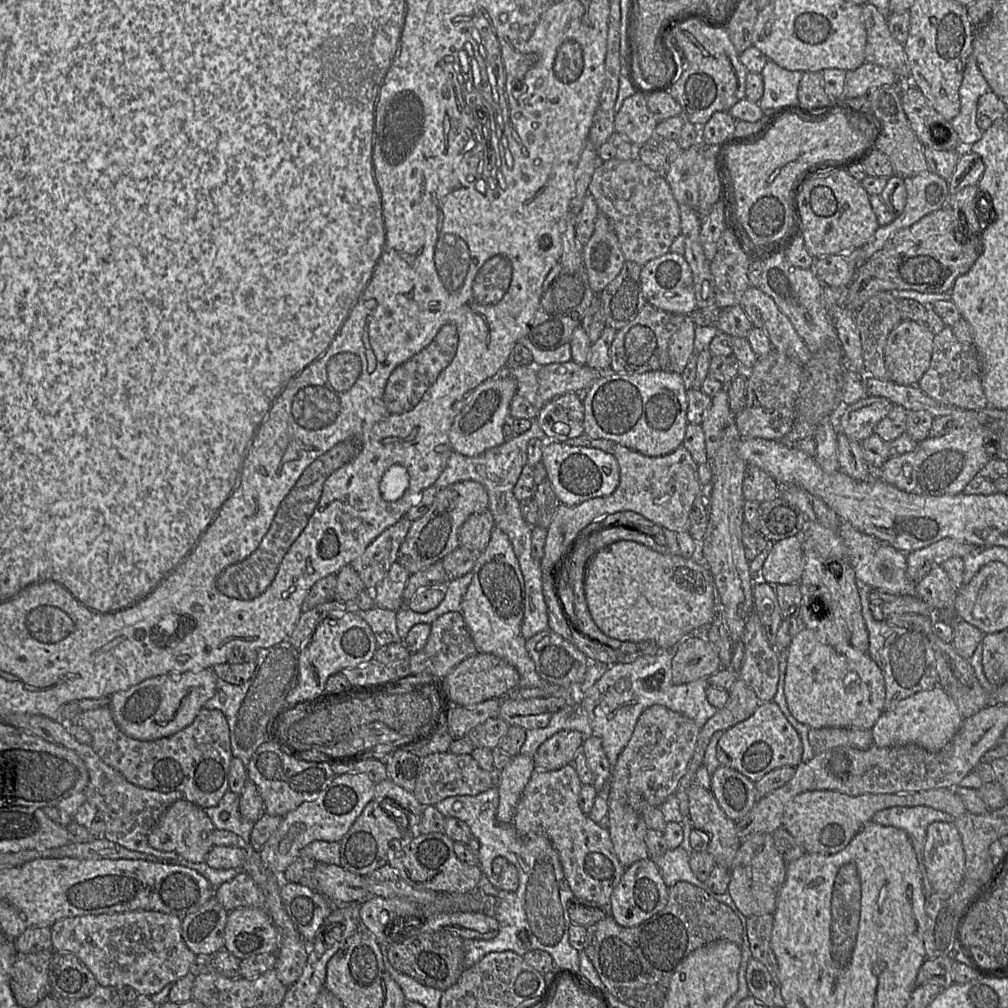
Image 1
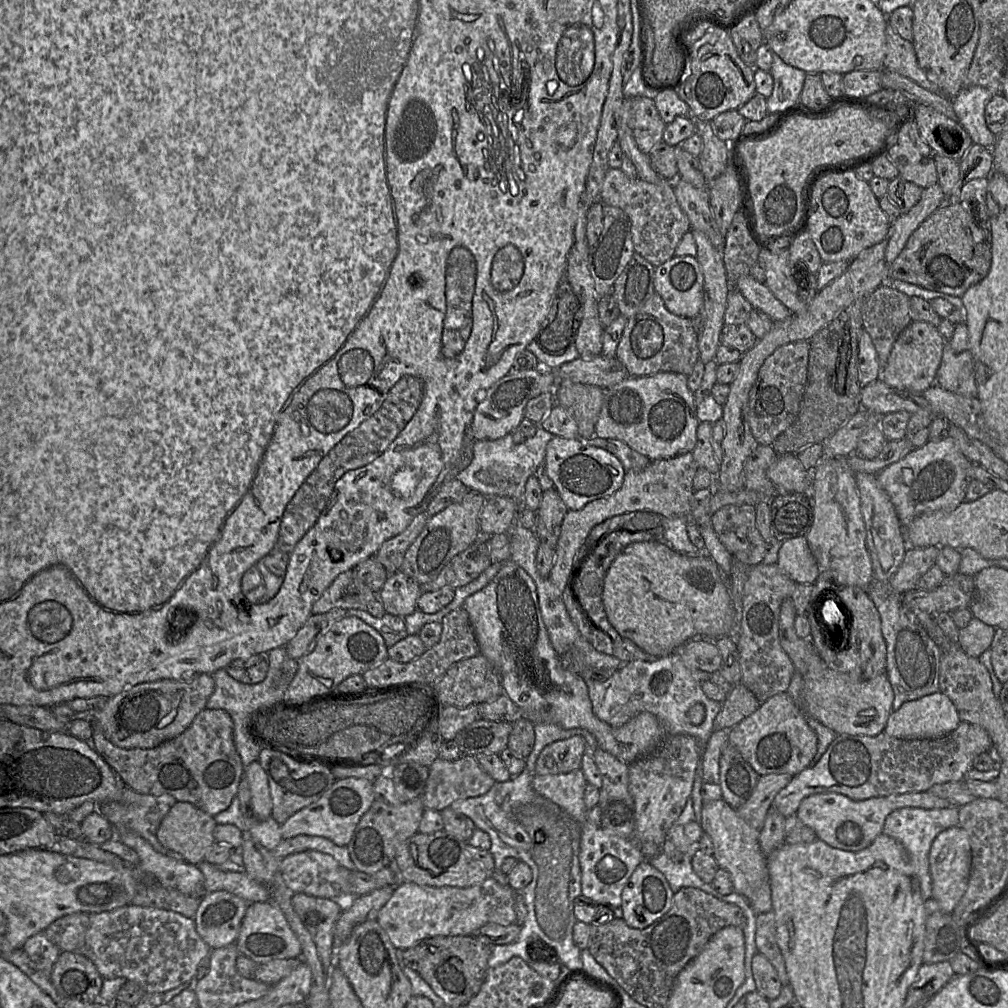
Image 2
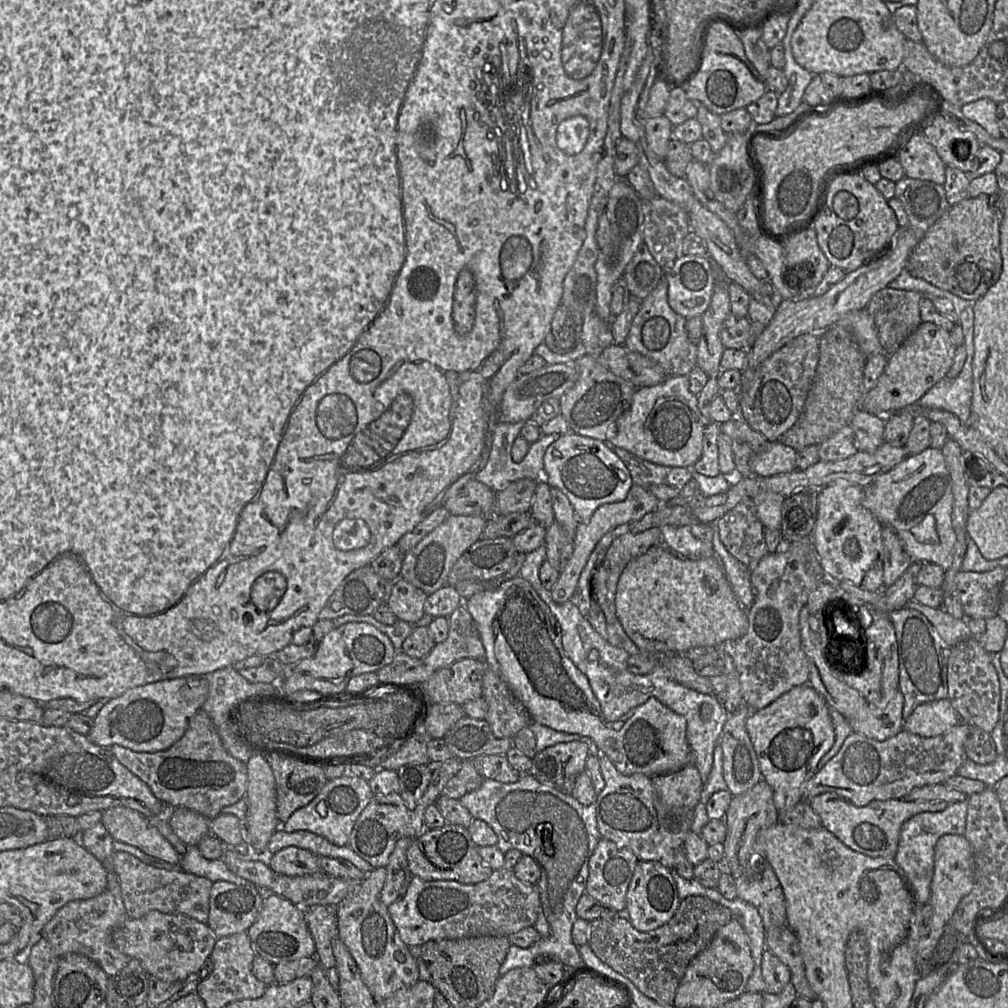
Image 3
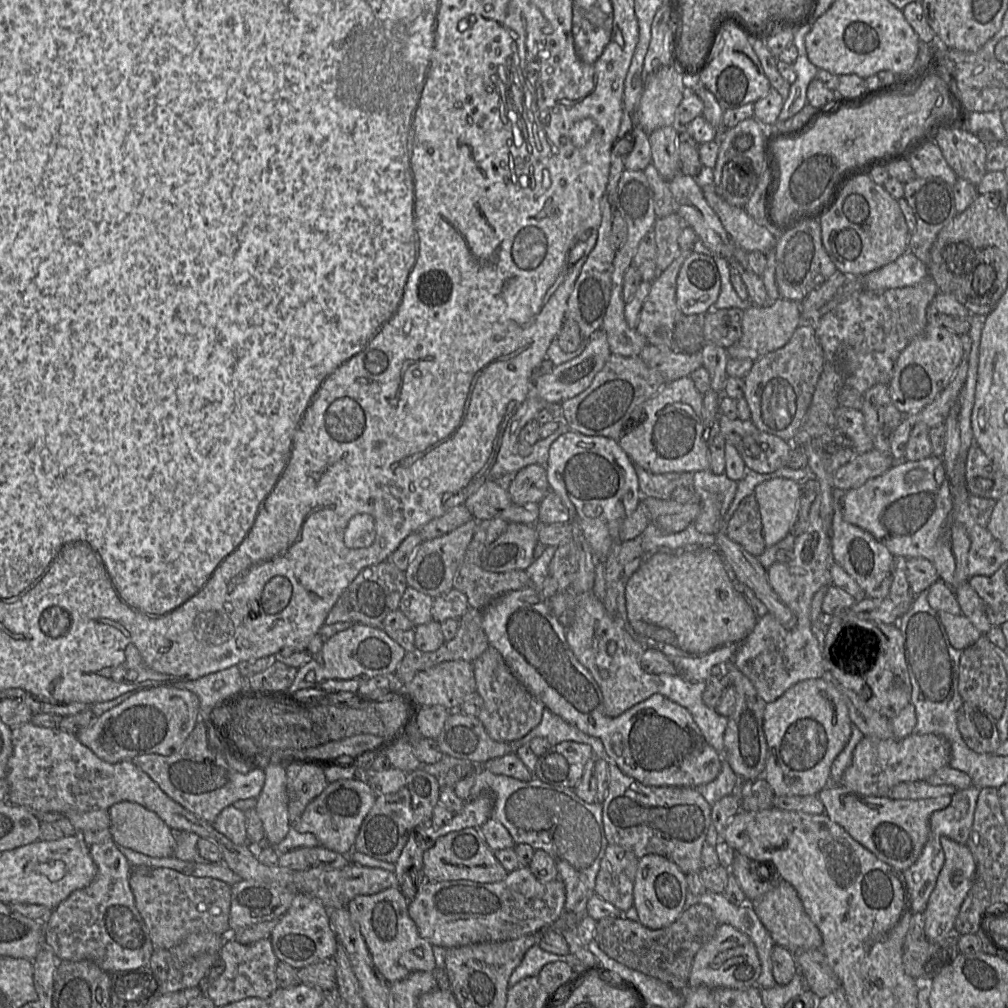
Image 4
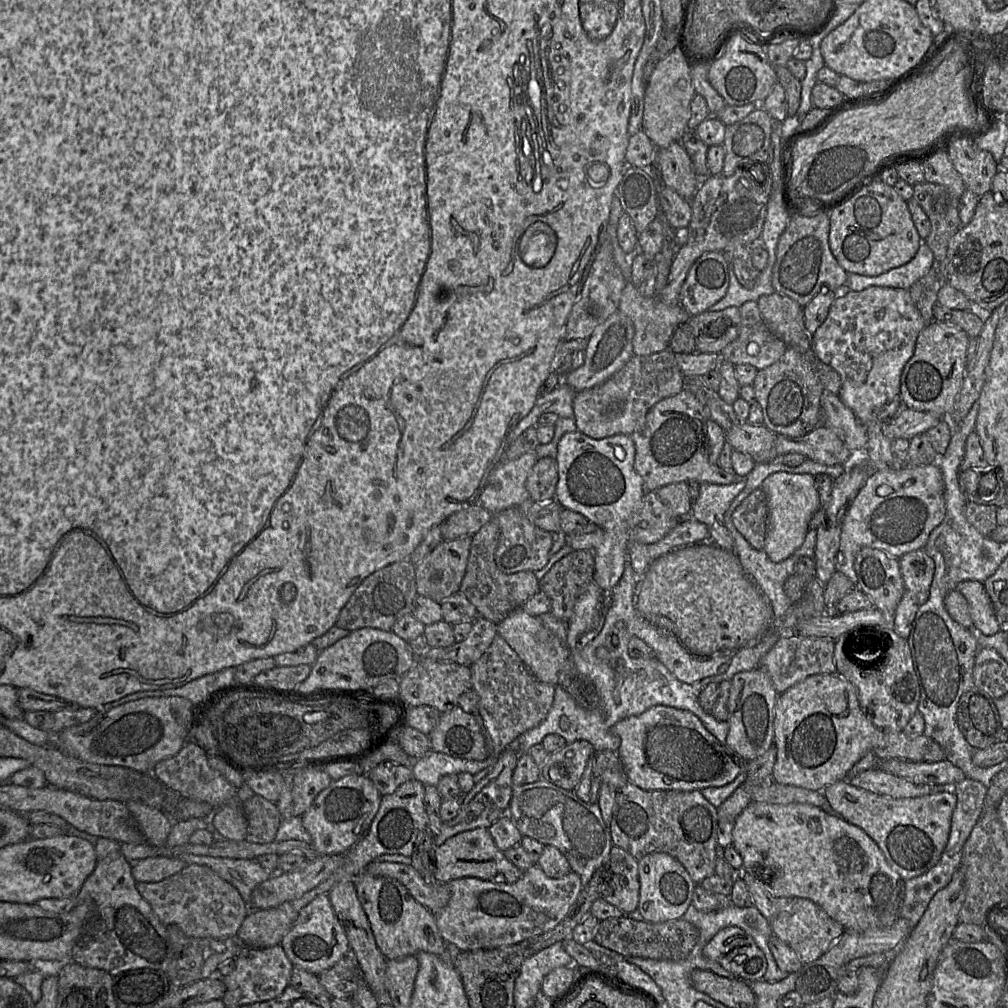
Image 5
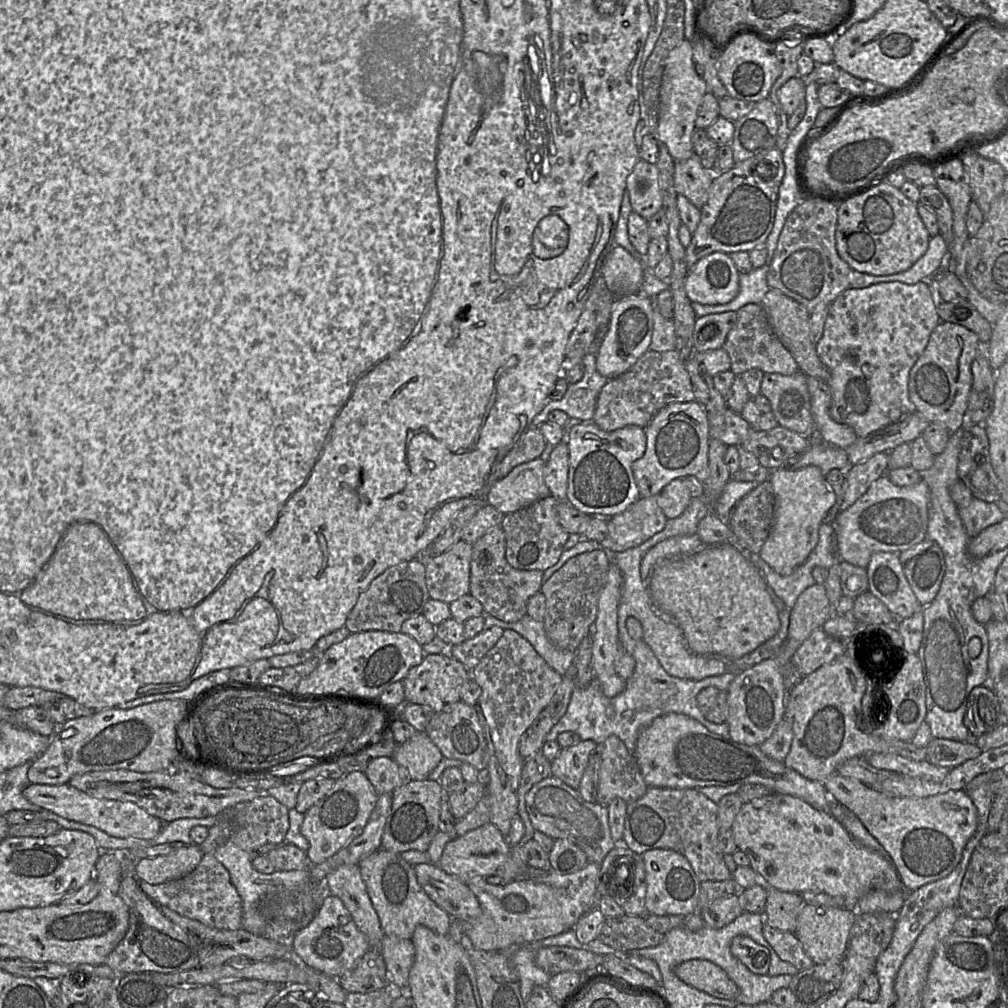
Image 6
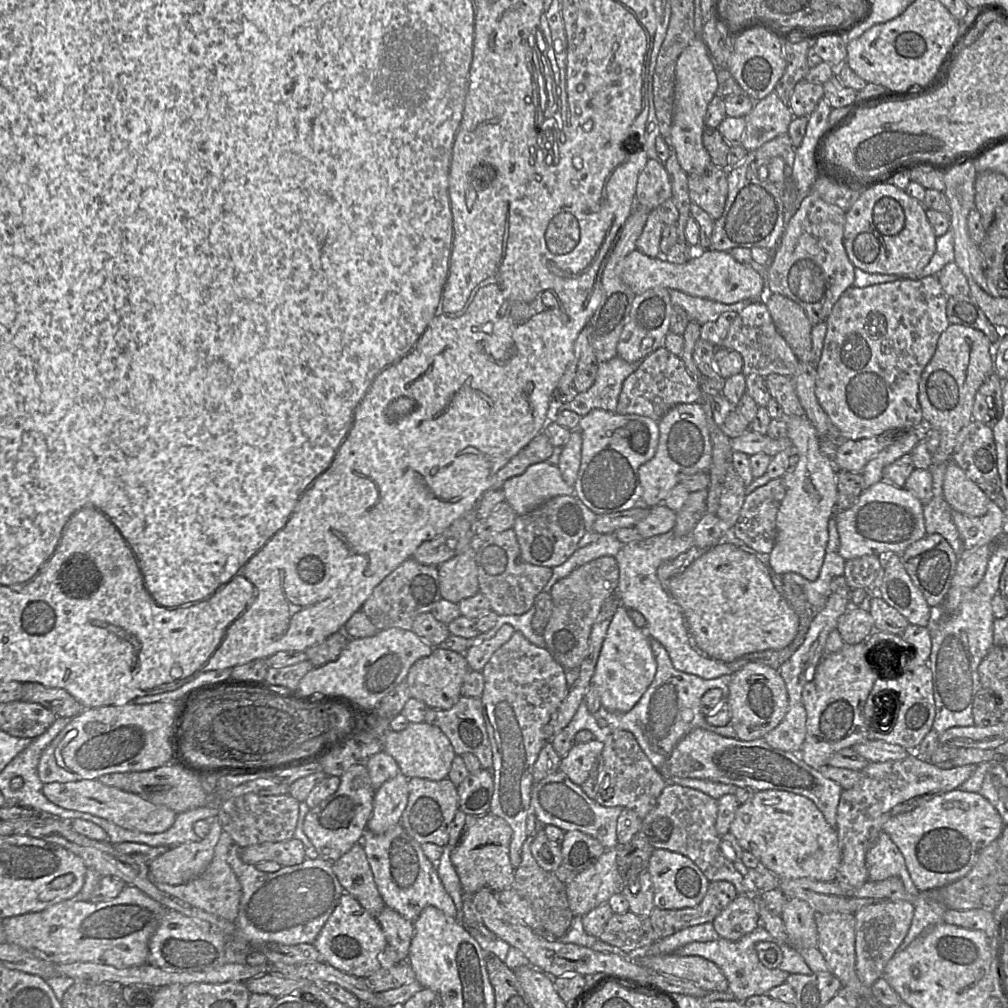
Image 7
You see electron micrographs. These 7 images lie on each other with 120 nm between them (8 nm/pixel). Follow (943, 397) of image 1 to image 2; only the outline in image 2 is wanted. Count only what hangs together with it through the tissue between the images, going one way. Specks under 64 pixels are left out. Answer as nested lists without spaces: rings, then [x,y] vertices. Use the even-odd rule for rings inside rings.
[[[946,341],[935,384],[946,391],[977,397],[978,390],[971,352],[967,349],[957,353],[951,348],[949,341]]]

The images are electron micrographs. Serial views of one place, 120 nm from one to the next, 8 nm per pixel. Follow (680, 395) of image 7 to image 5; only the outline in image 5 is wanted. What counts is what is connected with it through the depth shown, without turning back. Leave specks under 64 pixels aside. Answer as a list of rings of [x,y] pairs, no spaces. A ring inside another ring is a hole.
[[[670,349],[646,356],[634,355],[602,384],[577,393],[573,400],[577,430],[591,438],[604,439],[617,434],[630,436],[643,429],[646,415],[655,404],[686,388],[675,355]]]

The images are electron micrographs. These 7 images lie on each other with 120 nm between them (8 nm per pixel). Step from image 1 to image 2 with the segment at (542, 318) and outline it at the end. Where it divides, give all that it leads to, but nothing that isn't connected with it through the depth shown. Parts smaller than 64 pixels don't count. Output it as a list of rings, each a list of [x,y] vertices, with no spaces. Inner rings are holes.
[[[564,279],[557,287],[549,313],[536,337],[541,350],[558,356],[575,346],[582,318],[582,302]]]

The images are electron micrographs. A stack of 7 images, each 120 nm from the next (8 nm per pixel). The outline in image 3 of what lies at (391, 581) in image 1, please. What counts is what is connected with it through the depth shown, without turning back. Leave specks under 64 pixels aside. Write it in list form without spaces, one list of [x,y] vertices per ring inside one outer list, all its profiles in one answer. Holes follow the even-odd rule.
[[[400,577],[394,582],[387,606],[399,620],[414,625],[425,616],[424,603],[428,596]]]

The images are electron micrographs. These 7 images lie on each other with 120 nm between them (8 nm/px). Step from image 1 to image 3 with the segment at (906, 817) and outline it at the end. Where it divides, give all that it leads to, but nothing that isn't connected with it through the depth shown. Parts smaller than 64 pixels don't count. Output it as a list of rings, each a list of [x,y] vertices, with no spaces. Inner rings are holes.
[[[967,799],[948,804],[940,812],[921,812],[908,819],[901,828],[894,860],[905,873],[914,898],[920,905],[929,903],[934,873],[934,848],[937,840],[948,834],[964,835],[966,829]]]

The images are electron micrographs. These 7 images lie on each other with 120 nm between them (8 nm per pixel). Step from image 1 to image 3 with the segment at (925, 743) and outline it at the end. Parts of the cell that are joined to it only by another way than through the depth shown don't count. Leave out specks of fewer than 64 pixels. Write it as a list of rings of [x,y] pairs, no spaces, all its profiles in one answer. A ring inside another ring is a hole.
[[[947,698],[918,705],[904,721],[903,730],[922,737],[934,737],[960,722],[956,709]]]

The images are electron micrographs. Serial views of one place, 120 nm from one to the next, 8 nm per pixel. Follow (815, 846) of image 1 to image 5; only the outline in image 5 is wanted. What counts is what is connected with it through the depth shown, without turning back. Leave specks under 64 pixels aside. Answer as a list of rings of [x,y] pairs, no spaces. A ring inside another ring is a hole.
[[[842,779],[822,792],[844,820],[864,830],[877,843],[890,867],[903,880],[920,876],[938,863],[949,838],[951,816],[957,803],[953,789],[921,797],[893,798],[858,788]]]

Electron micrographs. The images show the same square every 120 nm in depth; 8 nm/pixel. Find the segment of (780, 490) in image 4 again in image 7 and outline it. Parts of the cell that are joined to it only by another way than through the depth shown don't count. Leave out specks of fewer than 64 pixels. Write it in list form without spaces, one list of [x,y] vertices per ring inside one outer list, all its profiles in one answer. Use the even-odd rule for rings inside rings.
[[[805,415],[785,417],[787,436],[799,461],[793,469],[783,476],[786,493],[779,507],[776,526],[777,534],[774,547],[768,555],[768,568],[778,574],[796,573],[808,580],[817,579],[823,564],[829,539],[828,522],[834,517],[834,507],[838,499],[836,473],[833,459],[827,457],[820,448],[821,436]]]

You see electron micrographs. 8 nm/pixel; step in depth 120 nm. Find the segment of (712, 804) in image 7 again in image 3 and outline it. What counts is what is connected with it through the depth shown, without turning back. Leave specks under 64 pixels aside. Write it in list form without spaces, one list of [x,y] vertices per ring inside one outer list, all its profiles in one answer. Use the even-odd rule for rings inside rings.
[[[603,754],[599,760],[605,787],[598,794],[595,804],[602,838],[629,849],[639,861],[656,861],[669,869],[675,869],[676,856],[682,852],[684,841],[691,831],[694,808],[664,805],[652,785],[651,777],[642,773],[624,775]]]

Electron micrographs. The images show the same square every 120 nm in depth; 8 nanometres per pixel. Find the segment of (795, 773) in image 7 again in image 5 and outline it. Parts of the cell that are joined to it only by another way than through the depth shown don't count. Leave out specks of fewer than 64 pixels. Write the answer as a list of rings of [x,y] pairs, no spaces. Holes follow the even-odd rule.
[[[656,705],[640,715],[620,720],[613,726],[613,733],[621,739],[617,753],[629,782],[644,790],[701,791],[707,787],[725,786],[745,770],[745,761],[719,742],[702,721],[688,710]]]

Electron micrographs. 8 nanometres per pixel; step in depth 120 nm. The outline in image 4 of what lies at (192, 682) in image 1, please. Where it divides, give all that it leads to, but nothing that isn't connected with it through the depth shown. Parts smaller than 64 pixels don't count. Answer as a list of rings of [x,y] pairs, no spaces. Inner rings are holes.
[[[169,683],[159,684],[137,691],[119,705],[95,718],[92,724],[75,735],[83,745],[108,763],[131,761],[134,757],[144,754],[168,756],[182,746],[194,729],[199,720],[199,706],[199,698],[193,692],[176,688]]]

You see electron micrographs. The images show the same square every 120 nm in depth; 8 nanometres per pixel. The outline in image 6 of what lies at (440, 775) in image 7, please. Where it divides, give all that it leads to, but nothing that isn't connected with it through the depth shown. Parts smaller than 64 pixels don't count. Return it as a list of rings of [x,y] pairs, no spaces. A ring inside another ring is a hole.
[[[417,732],[406,742],[397,745],[392,755],[411,780],[427,780],[443,757],[425,732]]]

